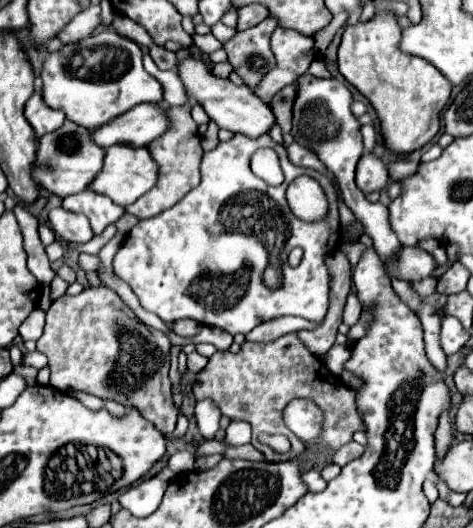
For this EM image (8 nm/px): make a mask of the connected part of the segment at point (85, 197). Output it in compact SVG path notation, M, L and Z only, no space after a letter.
M90 190L78 192L74 196L66 196L62 200L62 208L88 216L94 236L100 236L110 222L116 222L125 213L124 208L116 206L110 198L94 194Z

